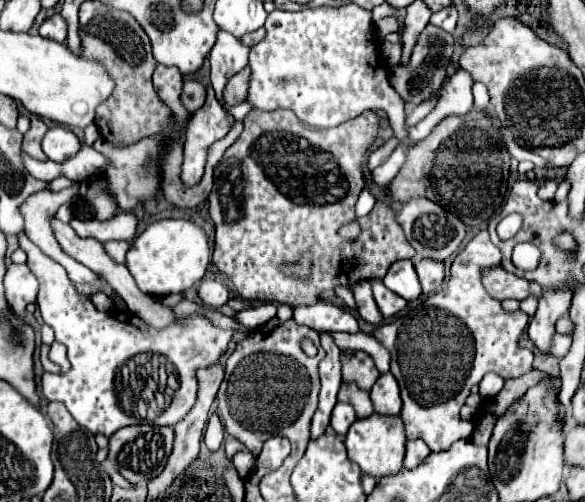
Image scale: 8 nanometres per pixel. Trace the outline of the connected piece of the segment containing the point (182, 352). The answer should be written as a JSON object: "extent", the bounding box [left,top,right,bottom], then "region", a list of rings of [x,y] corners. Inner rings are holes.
{"extent":[18,233,232,437],"region":[[[18,233],[18,243],[26,251],[26,265],[40,281],[38,307],[46,325],[56,333],[56,341],[68,349],[70,369],[54,375],[44,373],[42,393],[48,401],[60,401],[70,415],[90,433],[102,433],[110,437],[114,431],[126,425],[156,423],[174,427],[196,401],[198,367],[212,367],[226,353],[232,331],[214,327],[202,317],[180,319],[178,325],[166,329],[154,329],[130,311],[98,311],[92,301],[78,295],[66,269],[54,259],[46,257],[36,245],[32,245],[26,233]],[[126,361],[160,361],[168,363],[158,371],[136,371],[126,379]],[[128,381],[128,383],[126,383]],[[128,393],[128,399],[126,399]]]}

